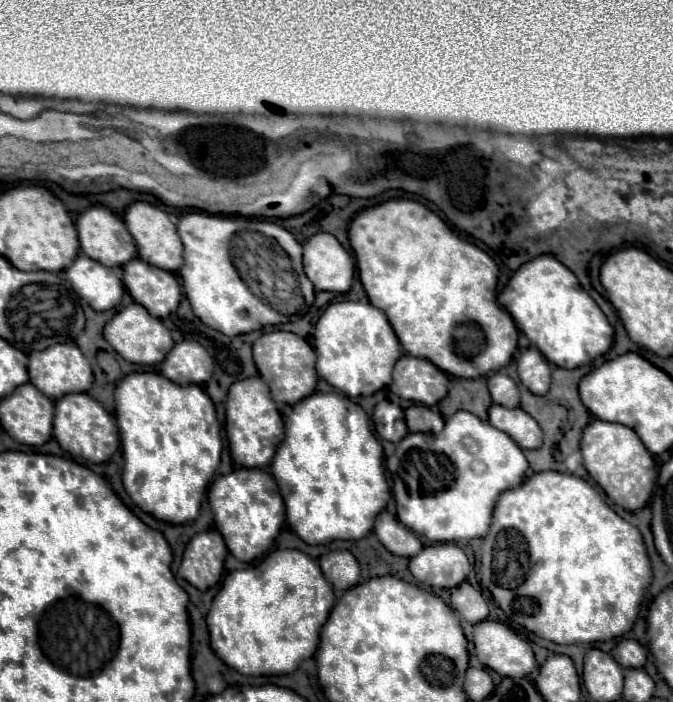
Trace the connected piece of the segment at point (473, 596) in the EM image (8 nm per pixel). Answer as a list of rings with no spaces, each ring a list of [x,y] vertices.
[[[468,582],[452,588],[452,608],[470,624],[478,624],[480,620],[488,618],[488,604]]]

